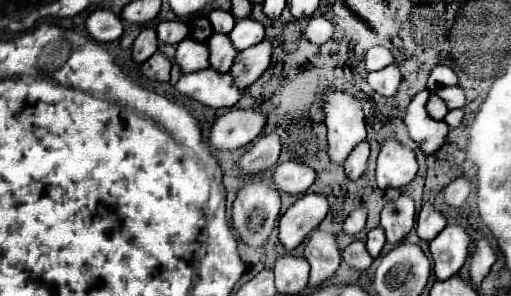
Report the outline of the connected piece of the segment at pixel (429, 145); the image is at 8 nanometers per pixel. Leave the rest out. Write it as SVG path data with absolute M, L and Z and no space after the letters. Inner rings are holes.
M429 90L419 92L407 106L407 114L405 114L405 126L409 130L409 136L419 144L419 148L425 154L437 152L443 146L445 136L449 132L449 126L445 122L437 122L427 114L425 104L429 96L431 96Z

